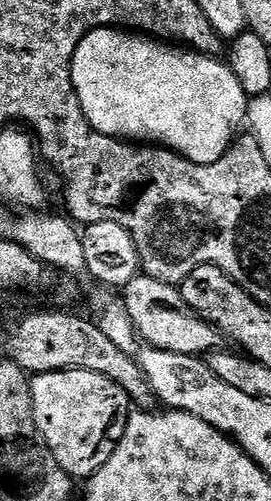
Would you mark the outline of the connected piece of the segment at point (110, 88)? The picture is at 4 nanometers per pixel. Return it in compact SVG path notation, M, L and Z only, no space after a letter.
M97 28L77 43L73 55L73 85L83 114L96 132L170 148L184 160L196 164L219 162L242 131L240 128L246 123L249 111L250 97L245 95L243 86L239 86L239 78L235 78L228 63L119 28Z

